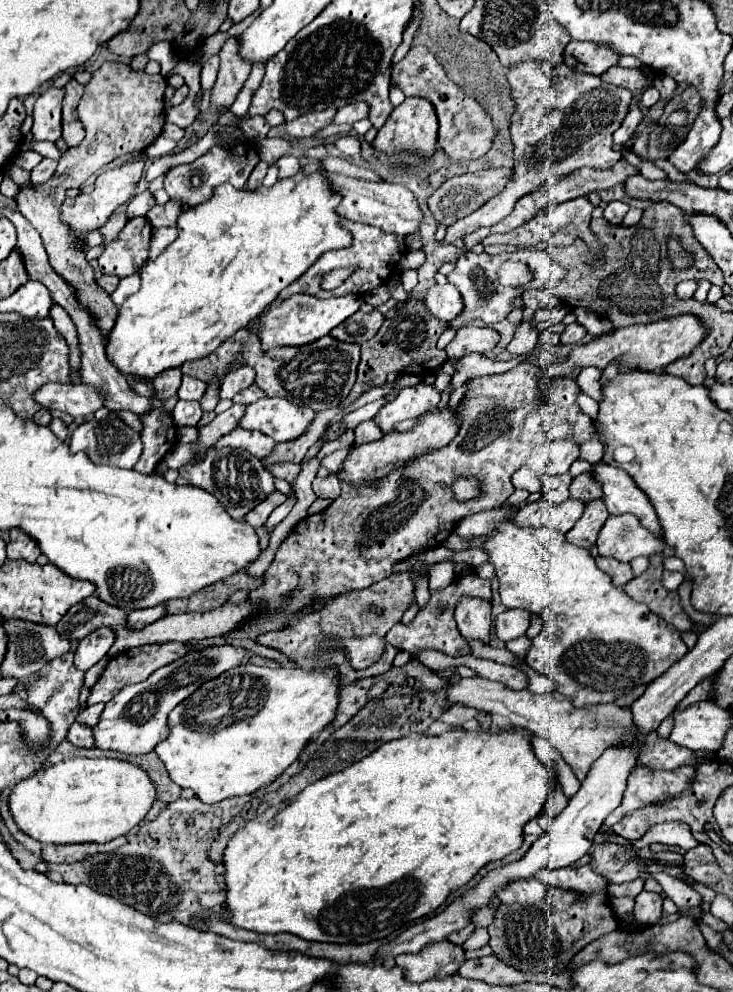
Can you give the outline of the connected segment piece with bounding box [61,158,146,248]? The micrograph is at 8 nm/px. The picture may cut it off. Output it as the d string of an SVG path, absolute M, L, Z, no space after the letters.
M142 158L132 164L107 170L107 172L99 174L99 178L97 178L97 182L95 182L95 190L93 190L91 194L81 192L77 198L65 198L65 200L63 200L63 204L61 204L61 220L63 220L63 222L73 230L73 234L77 236L79 248L83 248L83 244L85 244L85 234L87 234L87 232L99 230L119 206L123 206L125 202L129 202L129 200L135 196L137 182L141 180L141 176L143 176L144 173L145 161L146 158Z

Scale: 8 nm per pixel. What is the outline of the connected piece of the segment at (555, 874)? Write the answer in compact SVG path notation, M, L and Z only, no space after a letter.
M571 864L569 868L557 868L557 870L545 868L535 878L539 878L549 886L559 886L563 890L575 890L575 892L593 892L607 888L603 876L599 876L589 864L583 866Z

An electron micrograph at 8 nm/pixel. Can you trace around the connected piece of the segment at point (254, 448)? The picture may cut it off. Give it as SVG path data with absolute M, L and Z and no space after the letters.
M235 428L231 434L219 438L215 446L217 448L223 448L223 446L243 448L243 450L251 452L255 458L263 460L273 452L275 442L269 436L263 436L261 432L249 432L249 430L243 430L243 428Z

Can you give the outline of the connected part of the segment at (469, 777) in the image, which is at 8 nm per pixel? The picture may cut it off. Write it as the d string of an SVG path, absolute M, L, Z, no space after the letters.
M481 728L471 730L471 732L449 730L441 736L409 734L405 738L385 742L381 748L377 748L363 760L347 766L343 772L317 780L315 784L307 786L303 792L299 792L295 798L287 800L285 804L267 808L261 816L247 822L241 830L235 832L235 836L227 842L227 848L223 854L225 908L229 912L229 916L225 916L223 920L239 928L255 930L263 934L289 932L311 942L365 944L371 940L381 940L389 936L391 932L407 926L409 922L423 918L427 914L433 914L447 900L449 892L465 886L485 864L493 860L501 860L513 850L517 850L523 842L523 826L531 818L541 814L553 780L555 776L549 772L549 768L533 756L533 750L529 744L529 732L521 728L501 732L501 734L493 734Z

